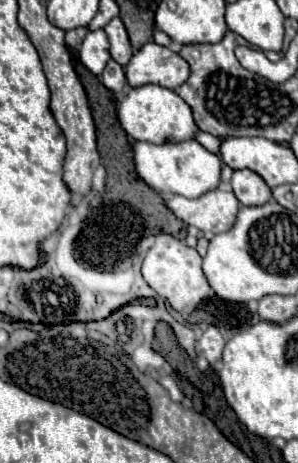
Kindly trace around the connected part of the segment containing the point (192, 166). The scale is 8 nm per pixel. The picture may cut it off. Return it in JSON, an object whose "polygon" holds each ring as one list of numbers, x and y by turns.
{"polygon":[[195,139,181,141,181,143,161,143,161,145,147,143,147,141,135,141,133,153,135,153,133,161,135,161,137,175,151,189,159,193,175,193,187,199,195,199,219,185,221,159,215,153,207,151,203,145,199,145]]}

